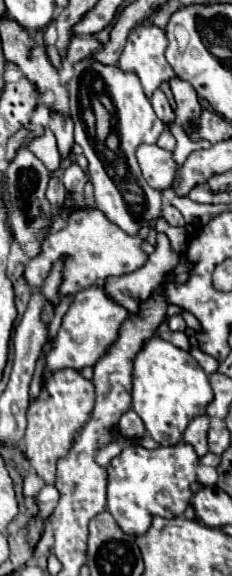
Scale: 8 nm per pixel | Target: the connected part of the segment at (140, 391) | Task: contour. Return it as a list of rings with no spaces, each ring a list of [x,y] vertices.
[[[151,337],[133,359],[133,409],[141,417],[147,433],[159,445],[177,443],[189,421],[205,413],[207,403],[213,399],[209,377],[189,351],[175,347],[163,337]]]

